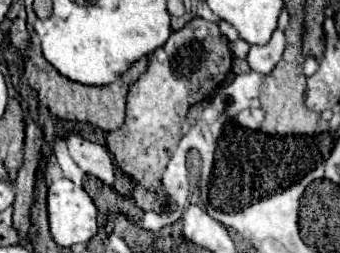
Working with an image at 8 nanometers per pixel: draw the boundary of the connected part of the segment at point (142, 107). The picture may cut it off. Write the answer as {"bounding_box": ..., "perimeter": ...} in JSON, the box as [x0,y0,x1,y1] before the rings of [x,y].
{"bounding_box":[107,17,233,191],"perimeter":[[[193,17],[183,29],[171,33],[169,41],[155,49],[151,53],[151,61],[147,71],[129,87],[127,95],[127,119],[121,129],[107,133],[107,149],[113,153],[117,165],[121,167],[123,173],[131,175],[133,181],[143,185],[149,191],[157,191],[163,171],[175,153],[179,141],[181,141],[181,123],[189,111],[191,105],[203,101],[209,97],[209,93],[227,77],[231,71],[233,55],[229,49],[229,39],[219,31],[217,23],[205,21],[201,17]]]}

